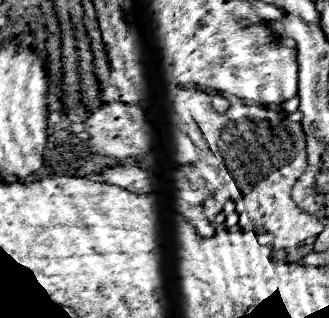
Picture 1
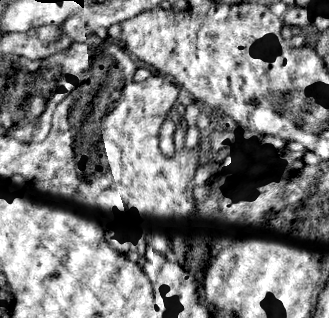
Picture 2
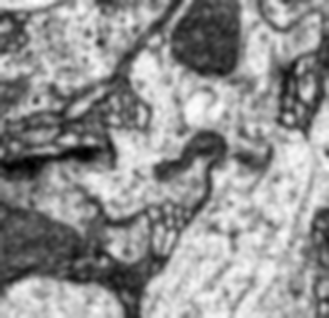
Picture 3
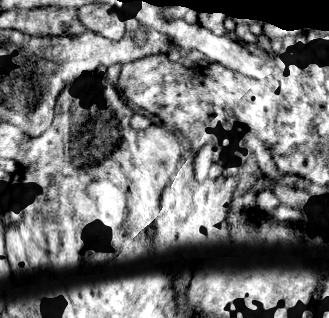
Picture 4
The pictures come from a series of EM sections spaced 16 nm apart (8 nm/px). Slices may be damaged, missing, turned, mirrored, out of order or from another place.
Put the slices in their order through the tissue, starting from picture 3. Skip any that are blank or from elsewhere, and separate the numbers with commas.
3, 4, 2, 1

